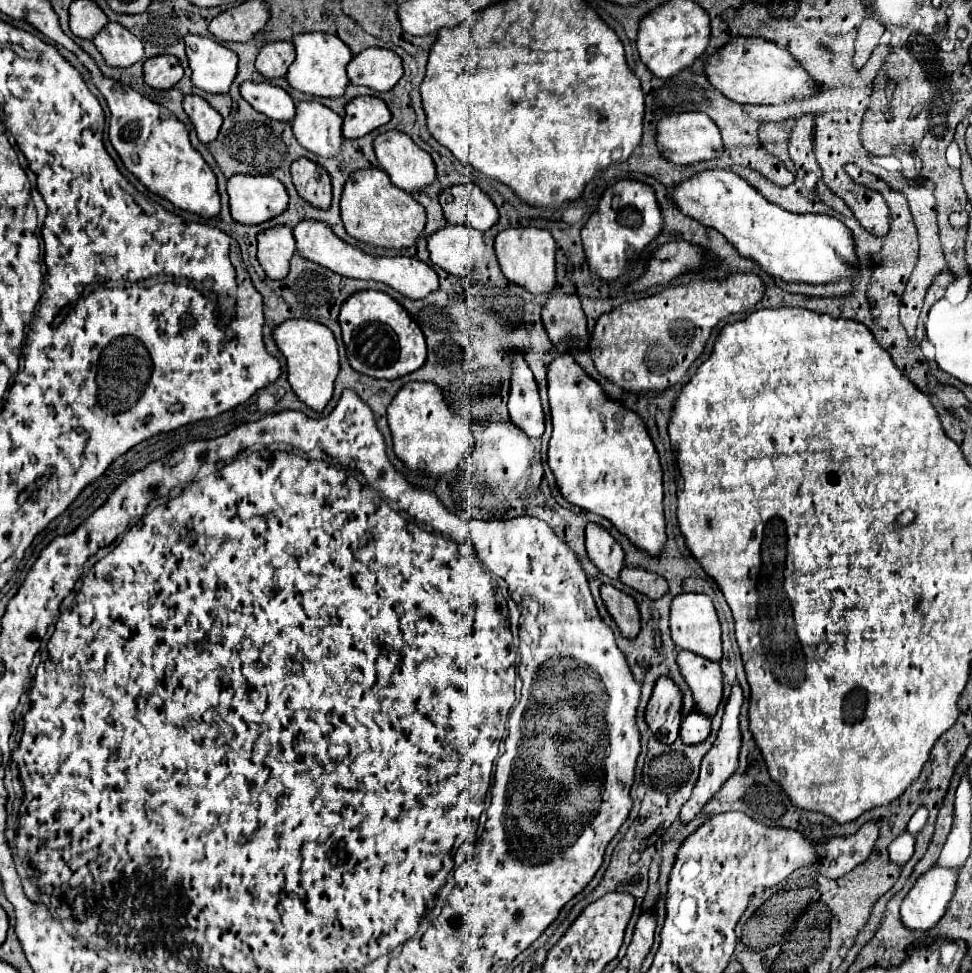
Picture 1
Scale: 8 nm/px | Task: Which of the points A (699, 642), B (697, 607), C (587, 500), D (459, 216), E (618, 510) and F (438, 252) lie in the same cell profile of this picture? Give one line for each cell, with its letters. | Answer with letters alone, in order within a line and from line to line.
A B
C E
D
F

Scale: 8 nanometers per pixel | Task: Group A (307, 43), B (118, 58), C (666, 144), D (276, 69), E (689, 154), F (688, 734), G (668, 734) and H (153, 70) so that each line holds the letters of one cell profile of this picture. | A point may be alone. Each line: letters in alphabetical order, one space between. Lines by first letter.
A
B
C E
D
F
G
H

